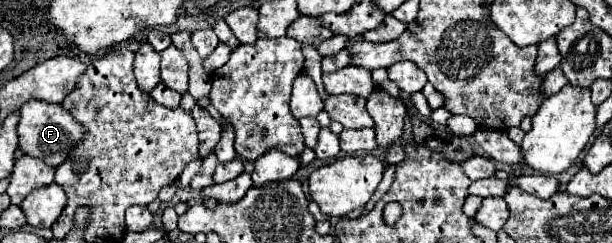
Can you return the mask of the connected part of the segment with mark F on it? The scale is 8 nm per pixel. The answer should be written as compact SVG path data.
M31 100L31 102L23 104L23 108L19 110L19 118L21 118L17 124L19 150L23 150L25 154L29 154L33 158L45 160L45 164L49 164L53 168L57 168L67 158L71 148L81 140L79 136L83 136L83 128L59 104L49 104L43 100Z

